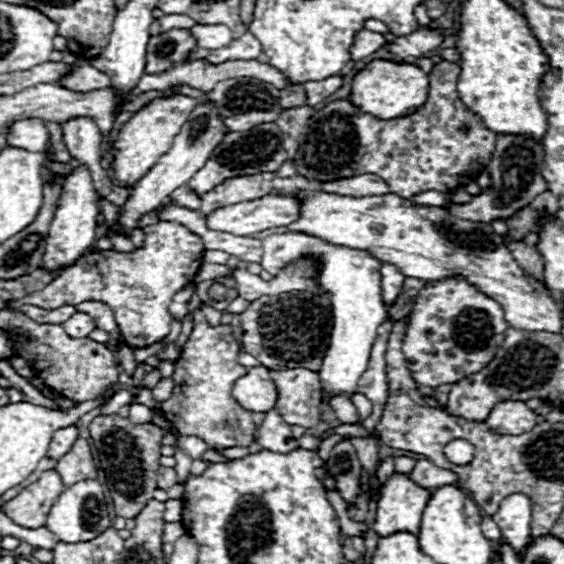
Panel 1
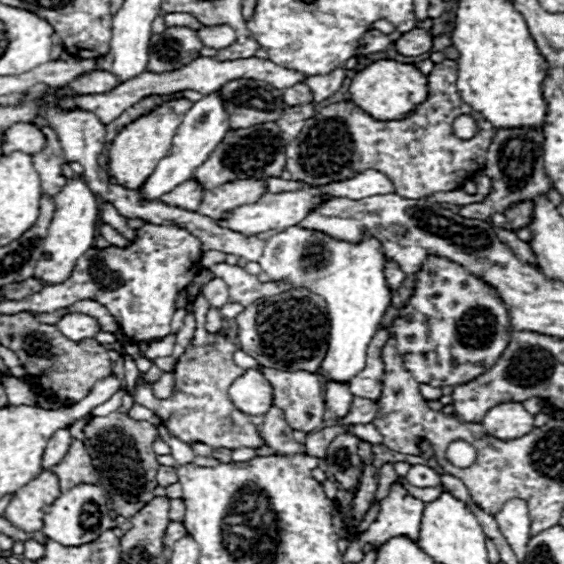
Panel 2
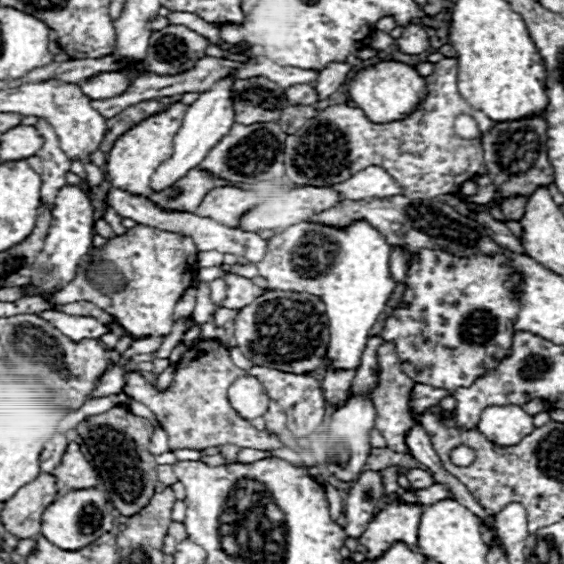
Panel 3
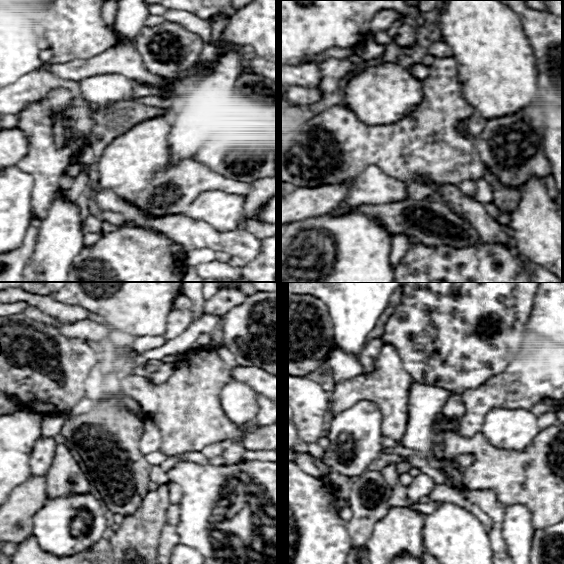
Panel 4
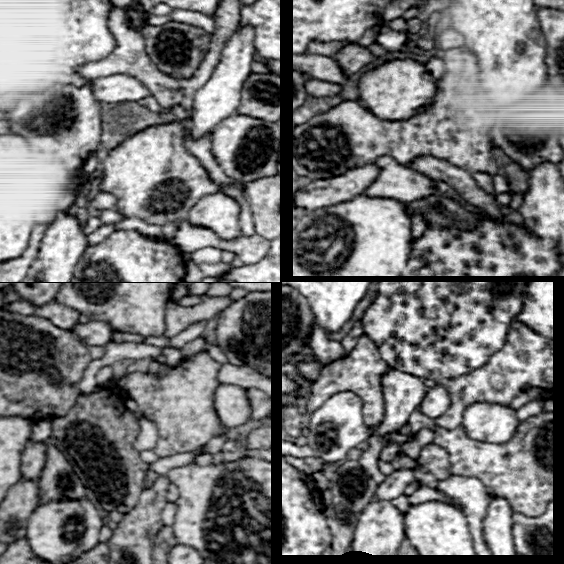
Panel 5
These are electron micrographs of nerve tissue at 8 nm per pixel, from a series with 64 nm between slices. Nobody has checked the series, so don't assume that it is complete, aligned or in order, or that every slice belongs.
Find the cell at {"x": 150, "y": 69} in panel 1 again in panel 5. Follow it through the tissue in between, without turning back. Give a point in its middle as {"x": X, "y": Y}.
{"x": 177, "y": 48}

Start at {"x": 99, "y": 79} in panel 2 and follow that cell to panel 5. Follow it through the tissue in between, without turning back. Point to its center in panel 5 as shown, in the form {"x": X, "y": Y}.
{"x": 119, "y": 87}

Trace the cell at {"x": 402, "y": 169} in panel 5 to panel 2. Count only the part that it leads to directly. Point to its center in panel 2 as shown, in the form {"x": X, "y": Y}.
{"x": 370, "y": 183}

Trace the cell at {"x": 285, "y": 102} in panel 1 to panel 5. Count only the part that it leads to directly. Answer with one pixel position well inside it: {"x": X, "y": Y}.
{"x": 318, "y": 89}

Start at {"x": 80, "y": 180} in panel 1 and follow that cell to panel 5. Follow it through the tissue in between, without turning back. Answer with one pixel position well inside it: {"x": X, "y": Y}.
{"x": 64, "y": 243}

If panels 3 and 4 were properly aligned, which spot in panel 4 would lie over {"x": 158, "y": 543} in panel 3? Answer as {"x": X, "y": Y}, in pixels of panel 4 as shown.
{"x": 151, "y": 544}

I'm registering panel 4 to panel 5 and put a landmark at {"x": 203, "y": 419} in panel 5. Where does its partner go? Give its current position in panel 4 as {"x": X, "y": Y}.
{"x": 207, "y": 420}

